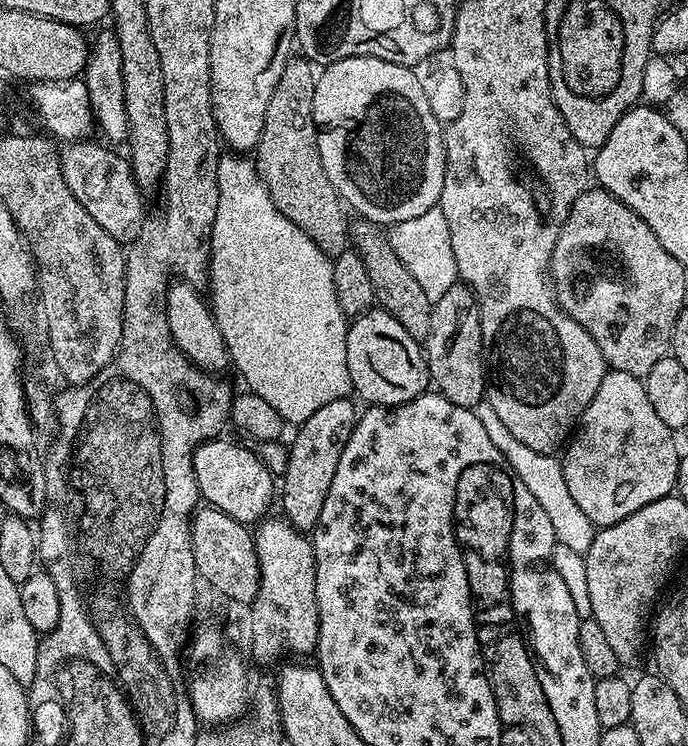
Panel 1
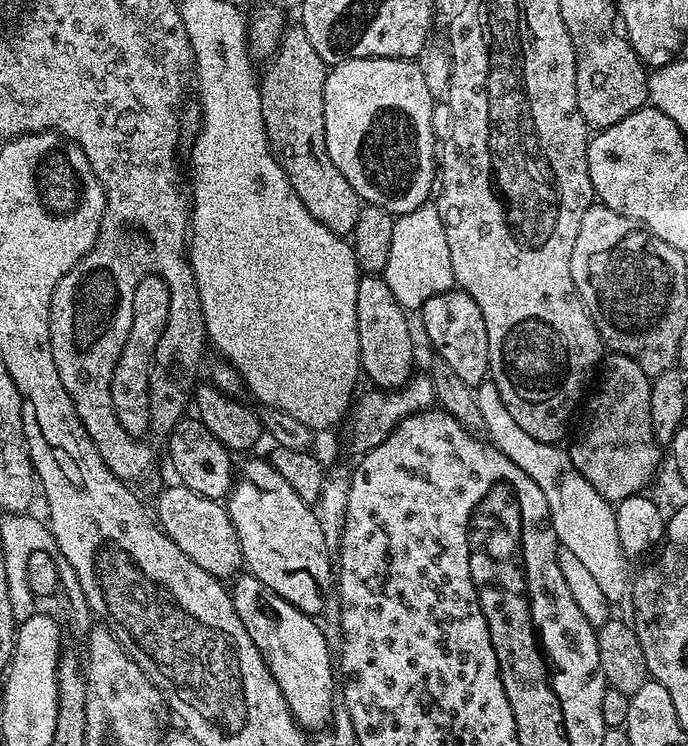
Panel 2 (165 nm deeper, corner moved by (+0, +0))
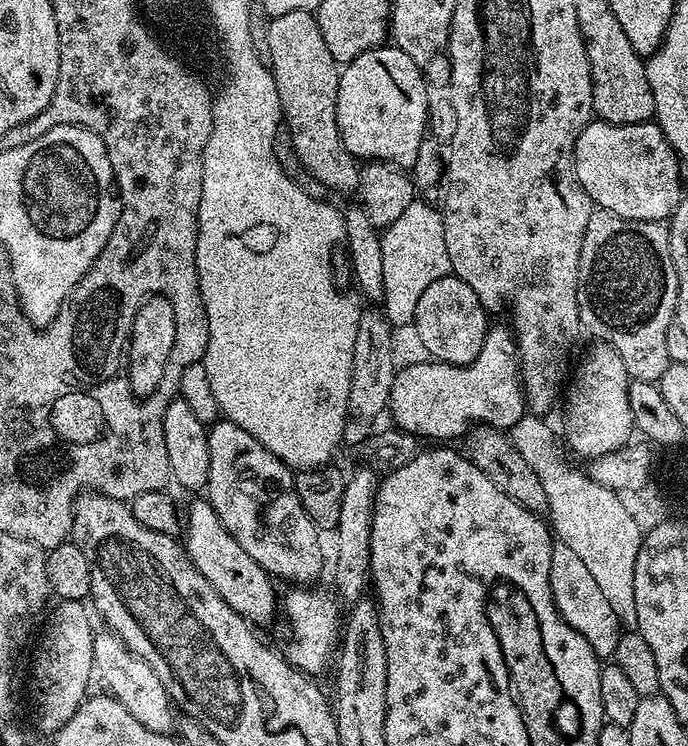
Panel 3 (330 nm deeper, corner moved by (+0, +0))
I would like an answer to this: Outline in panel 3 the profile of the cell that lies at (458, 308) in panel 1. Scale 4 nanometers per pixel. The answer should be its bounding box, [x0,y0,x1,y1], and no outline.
[414,275,490,364]

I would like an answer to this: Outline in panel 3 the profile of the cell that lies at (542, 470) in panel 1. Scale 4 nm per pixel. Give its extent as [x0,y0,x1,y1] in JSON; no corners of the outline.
[510,414,642,629]

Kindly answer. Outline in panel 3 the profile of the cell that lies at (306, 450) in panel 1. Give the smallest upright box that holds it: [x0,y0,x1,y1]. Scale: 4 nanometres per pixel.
[387,327,526,442]

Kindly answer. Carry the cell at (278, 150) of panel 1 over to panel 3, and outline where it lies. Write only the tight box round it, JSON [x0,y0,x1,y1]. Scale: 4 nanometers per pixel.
[266,8,360,193]

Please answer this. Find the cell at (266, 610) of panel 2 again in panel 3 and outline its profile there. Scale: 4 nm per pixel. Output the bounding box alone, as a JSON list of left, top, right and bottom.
[182,499,278,625]

